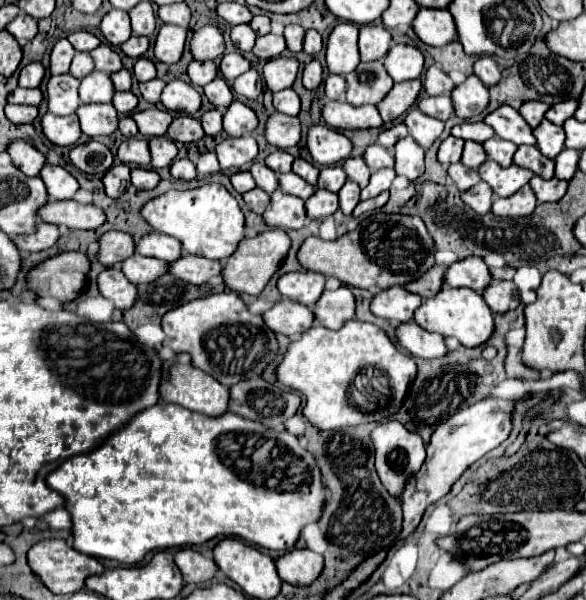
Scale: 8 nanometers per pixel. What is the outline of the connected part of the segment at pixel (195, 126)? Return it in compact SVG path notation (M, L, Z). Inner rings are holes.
M178 115L178 117L174 117L174 121L168 129L168 137L172 141L180 141L180 143L194 143L194 141L204 139L204 129L198 119L194 119L190 115Z

